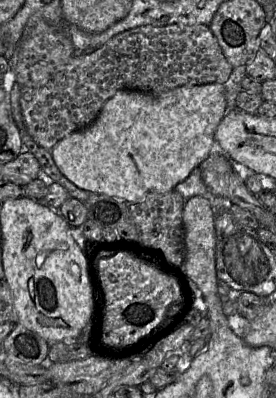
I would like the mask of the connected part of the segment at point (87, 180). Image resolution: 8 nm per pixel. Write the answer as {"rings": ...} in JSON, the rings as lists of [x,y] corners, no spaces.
{"rings":[[[210,83],[203,85],[181,86],[160,94],[152,94],[136,90],[119,90],[105,102],[97,118],[88,127],[71,133],[60,140],[51,150],[52,158],[62,172],[77,187],[90,193],[104,194],[122,199],[128,203],[141,202],[148,196],[167,193],[184,181],[190,173],[215,150],[215,131],[227,112],[225,87],[223,84]]]}

